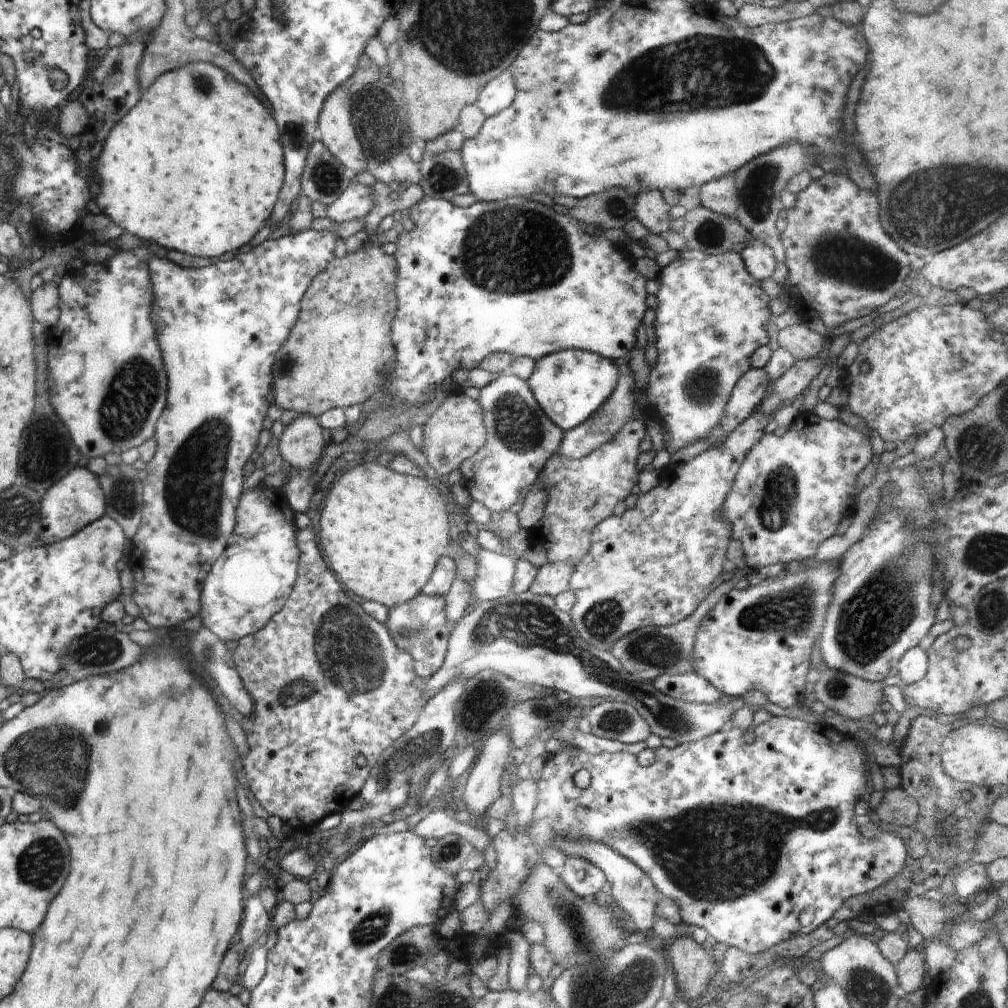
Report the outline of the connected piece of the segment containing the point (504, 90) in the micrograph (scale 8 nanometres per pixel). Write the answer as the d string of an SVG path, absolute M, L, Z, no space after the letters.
M502 72L482 88L474 104L486 117L498 115L509 108L517 96L512 74Z

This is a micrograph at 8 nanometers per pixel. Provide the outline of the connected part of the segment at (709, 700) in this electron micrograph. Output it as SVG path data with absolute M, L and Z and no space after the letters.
M695 673L662 674L653 681L653 686L665 696L690 703L710 705L722 698L712 684Z

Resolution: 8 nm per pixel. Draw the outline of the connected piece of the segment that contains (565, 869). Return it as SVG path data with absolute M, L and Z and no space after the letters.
M567 856L558 874L564 885L580 899L594 898L600 890L608 889L604 872L594 864L576 856Z

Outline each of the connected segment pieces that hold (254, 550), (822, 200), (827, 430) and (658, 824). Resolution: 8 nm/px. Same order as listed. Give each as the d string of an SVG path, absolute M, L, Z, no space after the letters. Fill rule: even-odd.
M259 484L240 496L230 543L203 581L199 599L202 625L224 643L260 631L290 597L299 562L295 515L282 488Z
M831 172L825 173L819 180L812 179L812 183L797 195L795 207L784 209L782 216L786 219L788 226L786 226L786 230L781 233L781 242L785 253L780 256L782 264L782 274L780 277L789 298L788 304L796 314L799 314L805 321L812 320L813 318L820 318L824 325L826 325L826 329L832 328L833 333L835 330L838 332L845 322L874 313L876 309L884 306L894 296L899 296L905 291L904 280L906 280L907 276L913 275L910 268L912 257L904 252L904 250L902 250L902 248L900 248L900 246L884 231L881 224L878 198L876 198L876 194L872 194L872 192L863 189L858 178L850 180L846 176L846 173Z
M814 412L801 413L793 421L788 432L782 434L782 436L776 436L776 434L773 433L764 434L758 442L756 442L756 445L752 446L752 449L746 454L739 472L736 474L734 483L726 496L723 508L721 509L723 516L730 522L732 530L731 538L738 540L738 542L742 544L747 569L757 571L769 565L780 563L787 566L789 562L802 562L803 560L813 558L817 554L820 544L827 538L836 535L836 529L840 522L845 517L851 517L851 515L853 515L855 507L857 506L855 498L858 495L856 488L858 474L870 463L873 456L872 446L866 434L863 435L860 431L847 426L841 420L828 421L820 419Z
M774 717L770 718L768 722L764 722L764 724L760 724L760 726L749 726L746 729L738 729L737 727L726 728L725 730L721 730L714 735L706 736L698 741L693 741L690 743L679 743L676 748L670 750L665 747L659 747L654 750L654 755L656 755L656 762L652 764L652 766L640 766L638 764L637 756L625 751L621 751L618 753L599 753L599 754L587 754L583 751L577 751L575 756L570 756L568 753L563 752L558 755L552 755L545 760L544 768L542 768L542 776L540 779L536 781L537 787L537 802L535 805L535 810L533 813L532 824L530 824L530 829L524 833L520 831L518 828L518 834L514 834L511 836L509 832L505 829L496 834L496 837L492 840L492 844L494 845L494 850L496 851L496 870L488 874L488 878L483 886L480 888L481 890L481 900L483 901L483 906L485 910L489 914L493 910L493 908L499 903L504 902L504 900L510 901L511 904L514 903L519 890L521 889L521 885L523 881L527 879L527 875L531 871L531 867L534 863L544 863L540 852L541 847L544 846L555 846L559 848L557 844L560 839L589 839L594 841L602 842L603 844L609 845L612 849L615 849L618 854L624 856L627 860L630 860L633 864L636 864L647 876L651 879L653 886L660 892L660 896L670 898L678 907L681 913L682 918L682 926L686 929L695 929L700 926L700 928L704 928L706 932L708 932L709 936L712 936L717 943L724 942L724 944L728 944L728 946L734 946L735 948L740 948L742 952L748 952L748 954L758 954L758 952L762 952L762 950L767 951L770 948L775 948L780 942L784 940L789 940L794 935L807 935L810 932L814 931L817 927L820 927L826 920L829 920L833 913L842 906L842 903L845 902L849 897L854 897L858 895L864 895L864 893L870 892L878 886L884 885L889 879L892 879L894 876L899 875L902 872L903 867L905 866L906 860L911 857L912 852L909 848L905 846L902 838L898 838L896 834L890 829L885 829L883 833L876 838L865 838L859 832L858 826L854 821L854 809L857 801L860 799L859 796L864 794L866 790L869 790L866 783L866 772L870 771L868 764L865 760L864 754L860 751L860 748L857 747L856 737L852 735L844 735L840 734L838 731L829 727L826 724L822 723L809 723L804 720L799 720L796 718L787 718L787 717ZM749 728L754 729L754 742L750 742L750 744L746 744L744 741L744 733ZM579 769L586 769L590 773L590 778L592 779L590 782L590 786L588 788L578 788L574 783L574 775Z

